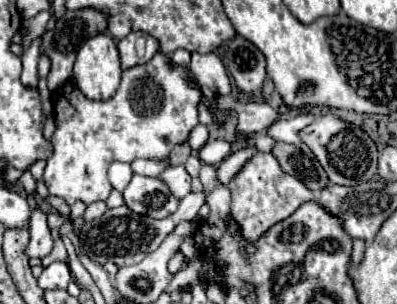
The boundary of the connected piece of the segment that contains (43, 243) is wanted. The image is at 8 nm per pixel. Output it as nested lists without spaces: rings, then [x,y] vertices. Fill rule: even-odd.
[[[42,209],[32,211],[32,225],[30,225],[30,241],[26,245],[28,257],[46,257],[52,251],[52,235],[46,223],[46,213]]]

